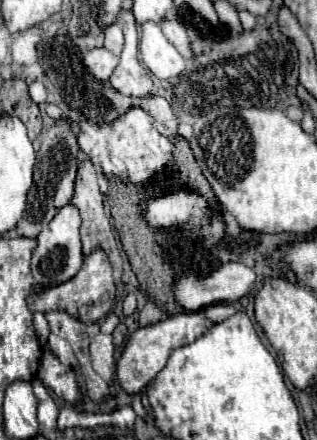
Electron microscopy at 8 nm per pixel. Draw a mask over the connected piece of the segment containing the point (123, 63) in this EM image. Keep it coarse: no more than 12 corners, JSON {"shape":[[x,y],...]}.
{"shape":[[128,27],[120,65],[110,85],[122,95],[146,97],[152,75],[138,61],[136,31]]}

